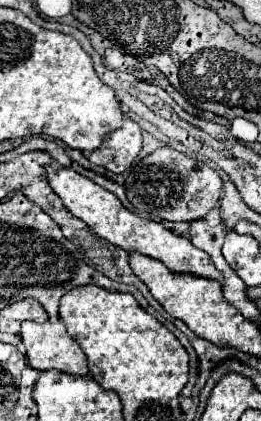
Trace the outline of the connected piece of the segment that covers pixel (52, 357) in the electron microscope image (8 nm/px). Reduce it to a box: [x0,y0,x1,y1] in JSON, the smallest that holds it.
[21,321,89,375]

